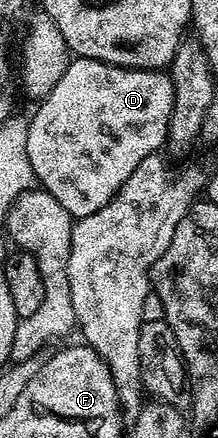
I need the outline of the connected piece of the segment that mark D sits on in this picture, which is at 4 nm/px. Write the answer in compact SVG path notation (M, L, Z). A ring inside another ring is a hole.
M76 57L69 60L66 75L62 75L62 79L58 79L58 83L54 83L54 91L50 91L50 95L43 97L37 105L40 106L37 107L36 114L31 114L26 135L26 155L30 155L30 167L43 189L50 195L54 195L54 199L58 199L58 203L62 203L62 207L66 207L66 211L73 219L79 219L86 215L94 215L102 207L106 207L106 203L110 203L110 199L114 199L114 195L120 190L122 183L126 183L126 179L130 179L130 175L134 175L134 167L138 167L138 163L142 163L142 159L159 154L165 148L168 140L170 113L174 111L174 83L167 72L158 69L127 69L121 65L111 65L98 59Z

